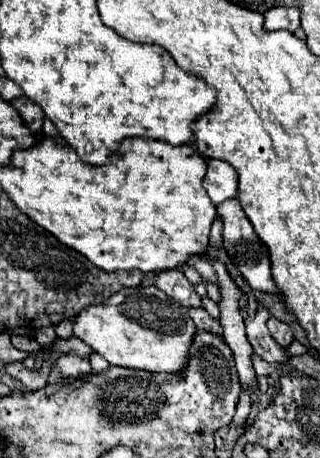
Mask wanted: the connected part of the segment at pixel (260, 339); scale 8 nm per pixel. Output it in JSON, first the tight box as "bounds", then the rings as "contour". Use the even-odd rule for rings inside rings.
{"bounds":[245,304,287,362],"contour":[[[259,304],[255,316],[249,316],[245,320],[245,328],[247,328],[247,338],[255,350],[255,354],[267,362],[281,362],[287,358],[287,354],[283,352],[283,348],[279,344],[275,344],[275,340],[271,338],[269,330],[267,330],[267,320],[269,320],[269,308]]]}

